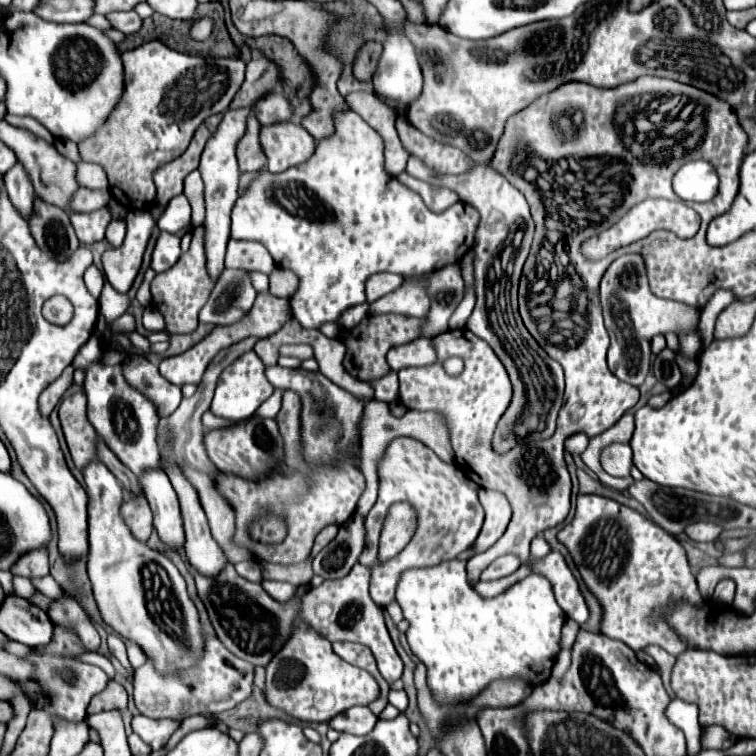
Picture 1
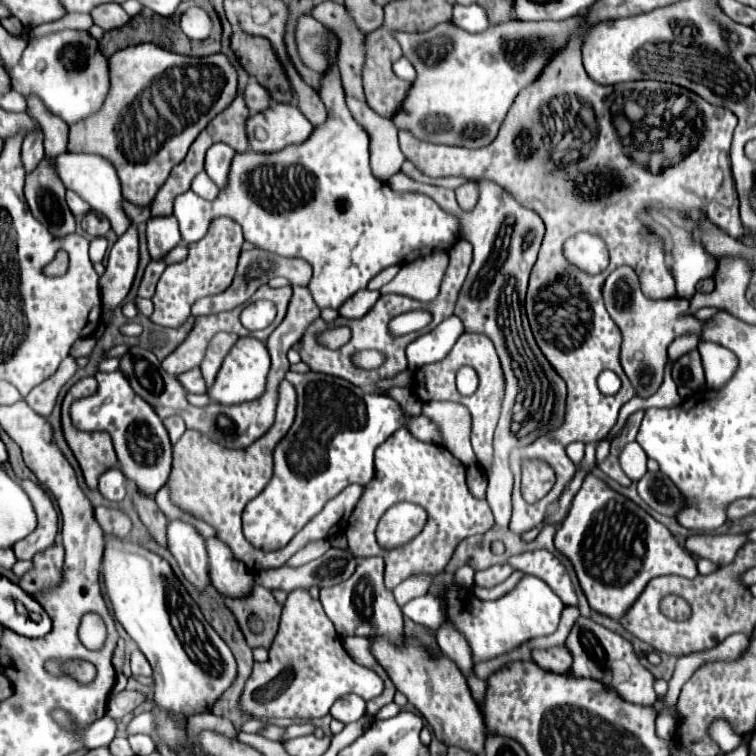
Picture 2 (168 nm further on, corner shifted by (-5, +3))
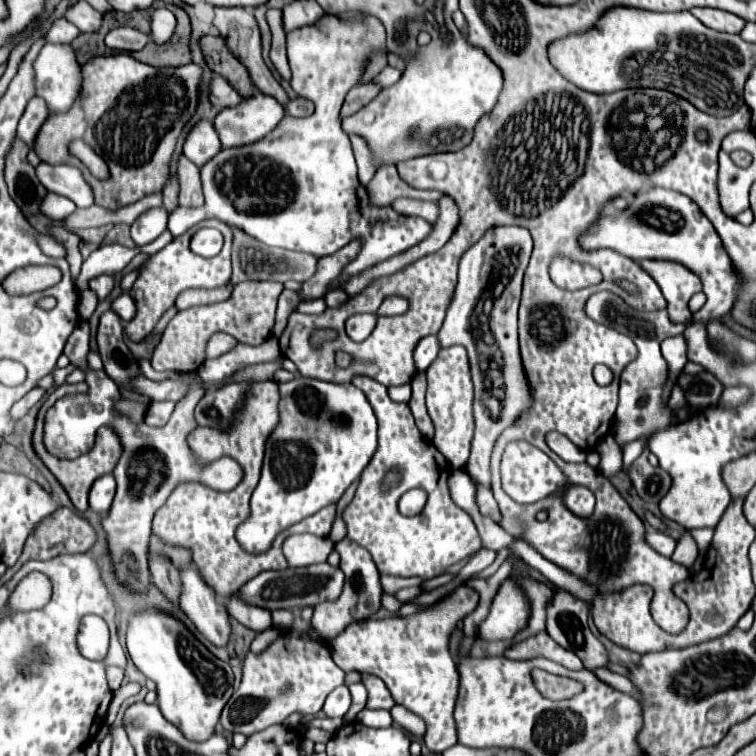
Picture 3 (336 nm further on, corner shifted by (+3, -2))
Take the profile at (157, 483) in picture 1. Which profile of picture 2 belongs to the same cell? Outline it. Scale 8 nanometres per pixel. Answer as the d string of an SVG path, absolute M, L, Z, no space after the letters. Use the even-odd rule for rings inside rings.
M172 519L166 529L168 549L180 563L180 569L188 581L198 589L208 583L208 555L204 547L204 537L198 529L186 521Z

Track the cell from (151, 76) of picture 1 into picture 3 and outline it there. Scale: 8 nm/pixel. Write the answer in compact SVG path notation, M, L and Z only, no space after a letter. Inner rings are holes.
M112 54L112 56L100 56L90 58L82 66L82 86L80 86L80 98L72 104L72 110L64 114L50 114L44 126L40 128L40 134L36 134L36 142L32 144L34 152L38 154L40 162L48 164L70 164L80 170L80 162L68 154L68 144L74 138L80 138L88 142L100 156L104 156L108 168L110 168L110 180L96 180L90 176L90 172L84 168L84 180L92 186L94 192L94 204L118 210L120 206L134 204L136 200L144 198L150 192L162 190L164 182L168 180L168 162L172 158L174 146L178 136L184 130L184 124L194 116L196 102L198 102L198 80L202 74L202 68L196 64L186 64L180 68L154 68L148 64L142 64L134 60L128 54Z

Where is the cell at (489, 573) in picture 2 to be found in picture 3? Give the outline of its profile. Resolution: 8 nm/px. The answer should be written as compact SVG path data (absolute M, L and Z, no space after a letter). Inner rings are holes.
M466 584L456 586L450 594L446 594L436 604L428 606L422 612L410 614L410 616L390 616L384 620L368 620L368 622L354 622L344 630L340 636L328 640L328 648L332 650L332 660L340 670L344 672L360 672L360 674L372 674L378 676L386 688L390 690L396 704L412 710L414 714L422 716L426 720L426 736L424 744L432 754L442 754L450 746L458 742L456 736L456 724L452 720L456 696L458 696L458 672L456 672L456 660L450 654L450 636L456 628L458 620L462 620L466 614L470 614L478 606L478 592Z

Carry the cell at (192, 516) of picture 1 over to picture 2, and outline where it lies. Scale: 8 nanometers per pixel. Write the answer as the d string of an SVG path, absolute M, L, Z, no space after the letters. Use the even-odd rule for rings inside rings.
M208 537L206 551L210 583L218 589L218 593L224 597L248 595L254 585L254 577L248 567L232 555L230 547L218 537Z

